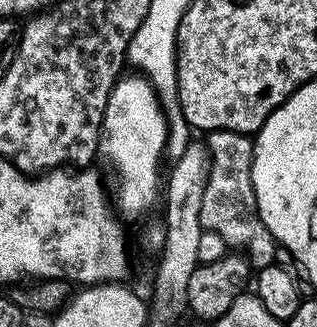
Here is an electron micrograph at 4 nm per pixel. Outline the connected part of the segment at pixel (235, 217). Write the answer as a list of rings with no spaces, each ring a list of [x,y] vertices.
[[[211,131],[204,139],[210,151],[210,172],[204,185],[204,202],[200,205],[200,225],[203,231],[224,237],[227,248],[241,253],[250,260],[251,268],[275,266],[274,258],[279,249],[268,225],[258,212],[256,193],[250,170],[254,160],[254,139],[235,131]]]

